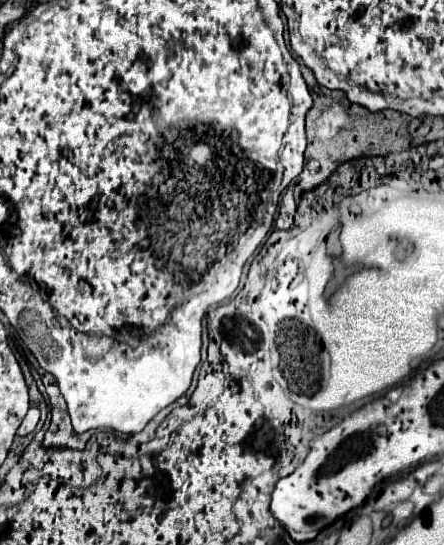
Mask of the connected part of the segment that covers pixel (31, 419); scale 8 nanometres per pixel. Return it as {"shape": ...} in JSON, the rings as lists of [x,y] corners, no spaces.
{"shape":[[[30,408],[28,414],[26,414],[26,418],[24,418],[24,422],[22,422],[22,426],[20,426],[20,434],[26,436],[26,434],[34,432],[38,420],[40,420],[40,410],[38,408]]]}

